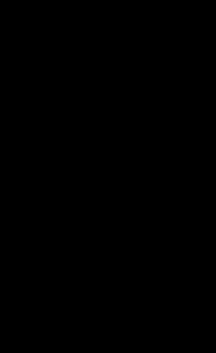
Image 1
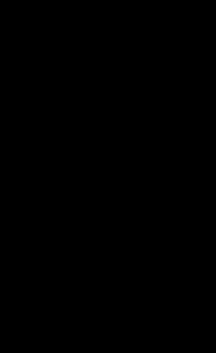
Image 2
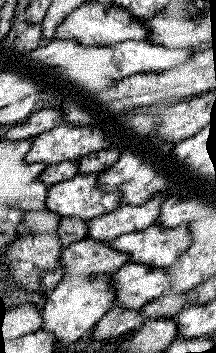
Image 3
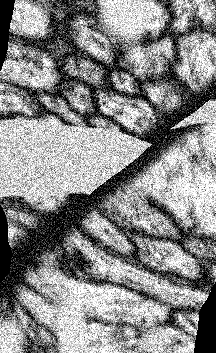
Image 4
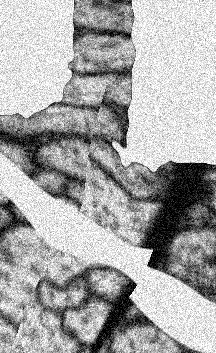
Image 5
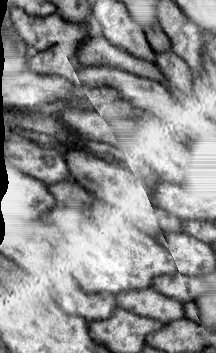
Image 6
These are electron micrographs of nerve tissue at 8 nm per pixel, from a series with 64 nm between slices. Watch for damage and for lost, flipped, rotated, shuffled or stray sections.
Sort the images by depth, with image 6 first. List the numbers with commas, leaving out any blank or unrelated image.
6, 3, 5, 4

